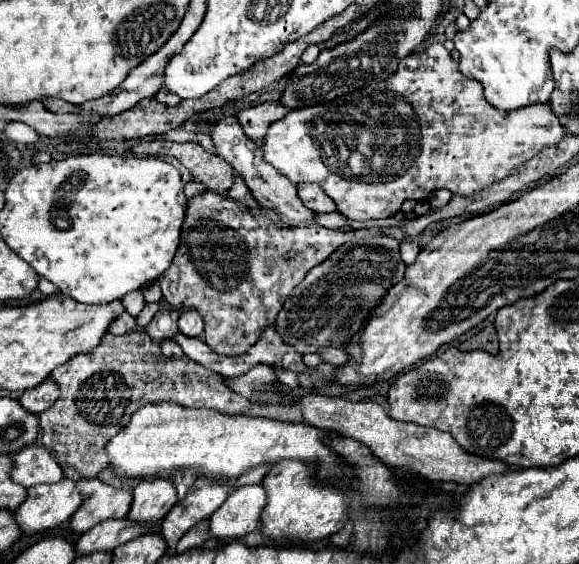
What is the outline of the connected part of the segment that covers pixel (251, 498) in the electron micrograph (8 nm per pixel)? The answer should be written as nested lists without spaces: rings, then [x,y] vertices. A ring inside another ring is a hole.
[[[259,485],[237,487],[225,503],[209,517],[209,531],[219,541],[239,539],[259,529],[259,515],[265,507],[265,491]]]

